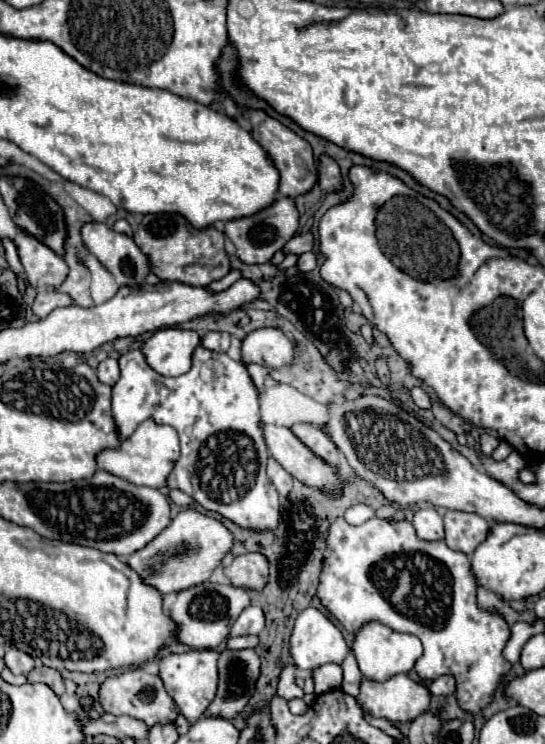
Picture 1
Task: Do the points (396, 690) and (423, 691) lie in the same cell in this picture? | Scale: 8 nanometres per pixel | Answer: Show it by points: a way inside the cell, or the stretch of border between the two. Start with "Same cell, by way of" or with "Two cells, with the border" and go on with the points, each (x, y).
Same cell, by way of (410, 692)

